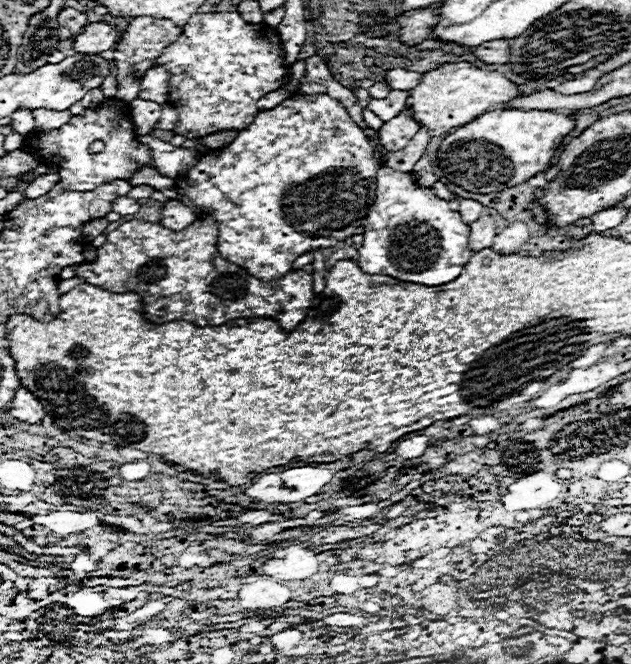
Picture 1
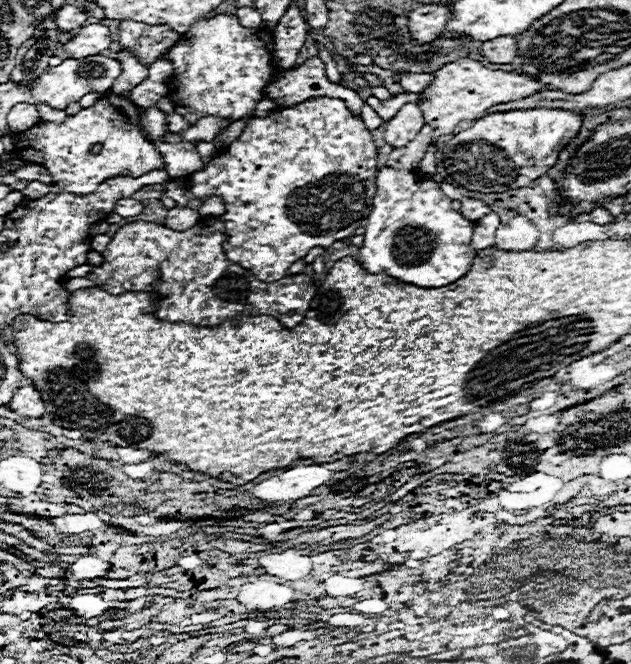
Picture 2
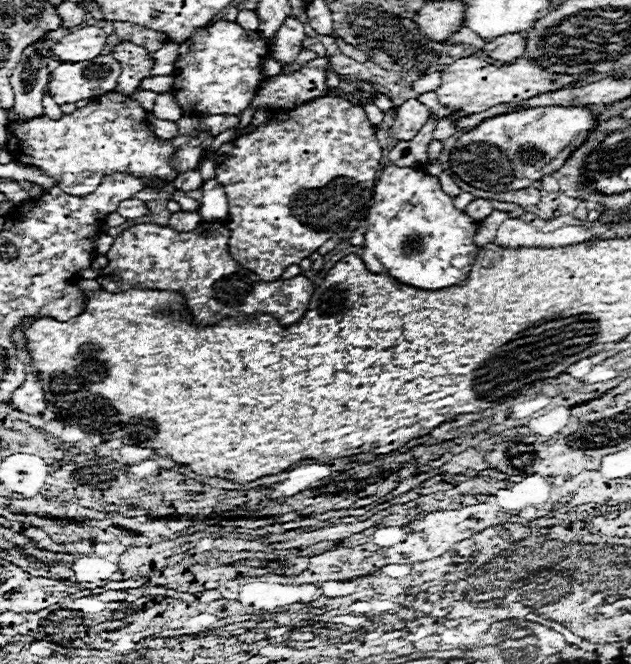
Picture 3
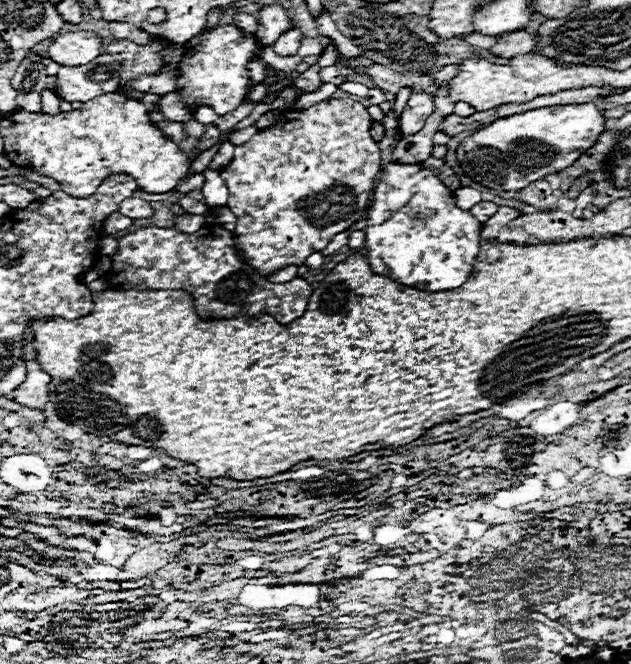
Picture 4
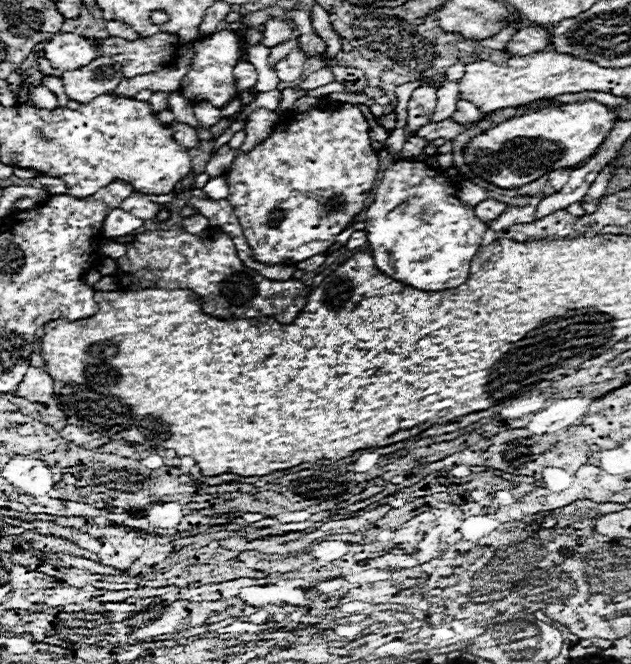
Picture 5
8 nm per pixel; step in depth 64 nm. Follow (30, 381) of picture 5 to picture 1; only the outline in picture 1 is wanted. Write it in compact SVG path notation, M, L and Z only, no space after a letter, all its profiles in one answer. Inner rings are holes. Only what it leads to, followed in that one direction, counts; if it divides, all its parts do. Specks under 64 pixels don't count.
M20 388L18 394L14 394L14 400L6 408L6 412L12 418L26 424L38 424L46 416L46 412L42 410L42 404L26 388Z

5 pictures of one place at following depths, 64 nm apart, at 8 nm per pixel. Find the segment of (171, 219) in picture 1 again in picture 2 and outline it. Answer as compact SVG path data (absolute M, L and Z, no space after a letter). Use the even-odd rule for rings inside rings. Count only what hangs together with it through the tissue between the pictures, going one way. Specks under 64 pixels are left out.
M174 206L174 208L170 208L170 210L168 210L166 220L164 220L164 226L168 226L168 228L172 228L172 230L182 232L182 230L186 230L186 228L194 226L194 224L198 222L198 218L200 218L200 216L198 216L198 212L196 212L196 210L192 210L192 208Z

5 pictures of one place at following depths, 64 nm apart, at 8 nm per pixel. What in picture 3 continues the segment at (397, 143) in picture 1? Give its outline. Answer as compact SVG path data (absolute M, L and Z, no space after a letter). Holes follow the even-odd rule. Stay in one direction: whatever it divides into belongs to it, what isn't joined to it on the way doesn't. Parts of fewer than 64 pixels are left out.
M410 98L406 100L404 104L398 106L396 110L396 118L394 118L394 124L390 128L390 136L394 140L400 140L400 142L408 142L410 138L416 136L416 132L426 124L430 116L430 110L428 106L424 106L422 102Z

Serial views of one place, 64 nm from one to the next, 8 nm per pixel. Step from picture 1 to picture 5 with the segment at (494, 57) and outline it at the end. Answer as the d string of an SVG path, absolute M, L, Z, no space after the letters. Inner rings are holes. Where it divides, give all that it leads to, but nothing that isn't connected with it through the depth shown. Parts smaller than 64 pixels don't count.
M522 28L514 34L514 38L506 46L508 56L526 56L532 52L540 52L548 44L548 32L544 28Z

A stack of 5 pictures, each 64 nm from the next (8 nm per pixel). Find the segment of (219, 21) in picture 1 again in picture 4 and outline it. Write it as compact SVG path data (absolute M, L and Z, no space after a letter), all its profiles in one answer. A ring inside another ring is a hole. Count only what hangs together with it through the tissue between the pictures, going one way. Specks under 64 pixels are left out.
M232 24L202 30L198 36L184 44L184 54L178 62L178 96L190 110L210 106L220 116L236 110L248 100L248 92L252 88L248 64L254 60L260 46L262 44L258 42L256 34L248 34Z

